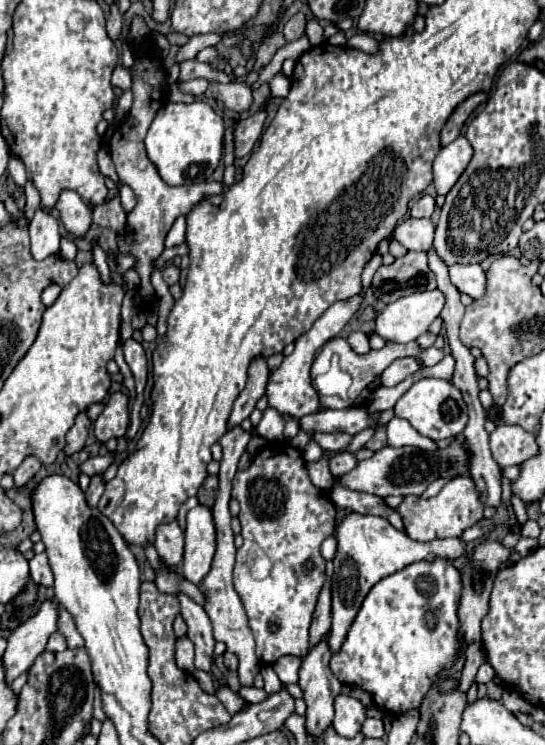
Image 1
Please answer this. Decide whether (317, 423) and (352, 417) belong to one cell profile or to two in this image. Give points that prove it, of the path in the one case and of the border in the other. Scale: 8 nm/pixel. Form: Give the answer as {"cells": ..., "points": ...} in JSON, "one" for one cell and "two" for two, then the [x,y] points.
{"cells":"one","points":[[334,420]]}

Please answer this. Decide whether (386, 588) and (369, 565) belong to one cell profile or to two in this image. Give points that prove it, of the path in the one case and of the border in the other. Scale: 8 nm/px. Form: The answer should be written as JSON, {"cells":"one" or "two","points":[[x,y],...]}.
{"cells":"two","points":[[350,629],[367,593],[381,579],[401,571],[401,569],[411,565],[411,563],[424,560],[434,561]]}

